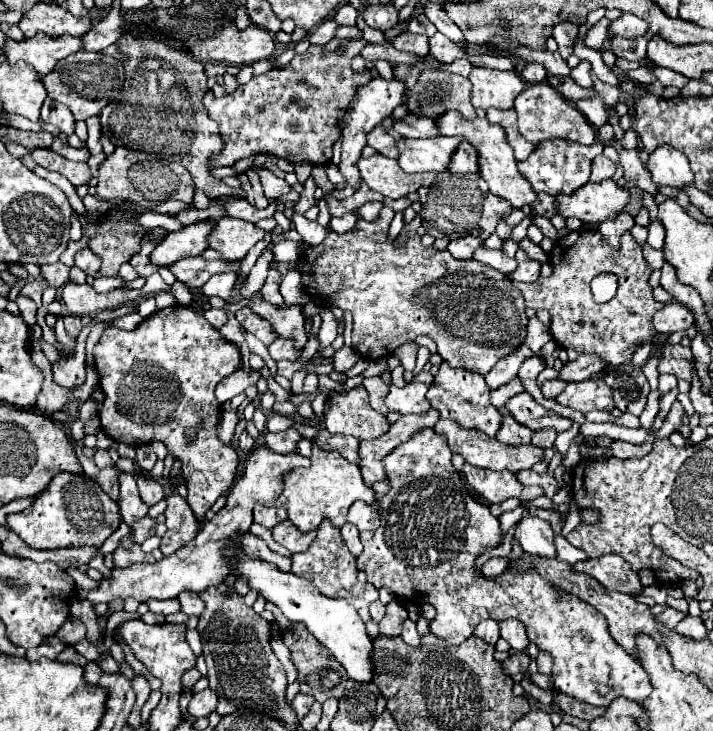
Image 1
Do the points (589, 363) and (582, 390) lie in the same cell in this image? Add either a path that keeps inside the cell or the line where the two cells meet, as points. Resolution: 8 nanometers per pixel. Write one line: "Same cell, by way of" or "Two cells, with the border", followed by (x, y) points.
Two cells, with the border (567, 382), (577, 382), (587, 380), (588, 378), (590, 378)

